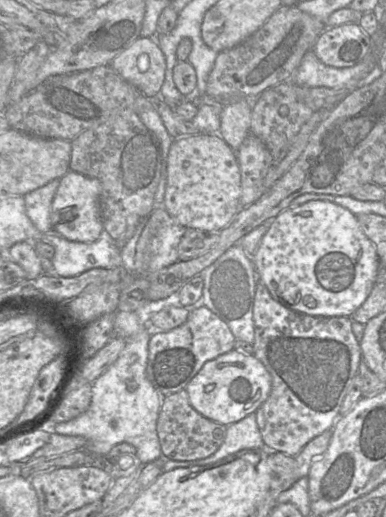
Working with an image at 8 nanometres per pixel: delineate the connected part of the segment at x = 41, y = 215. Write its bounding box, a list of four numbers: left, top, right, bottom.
[24,179,61,236]

